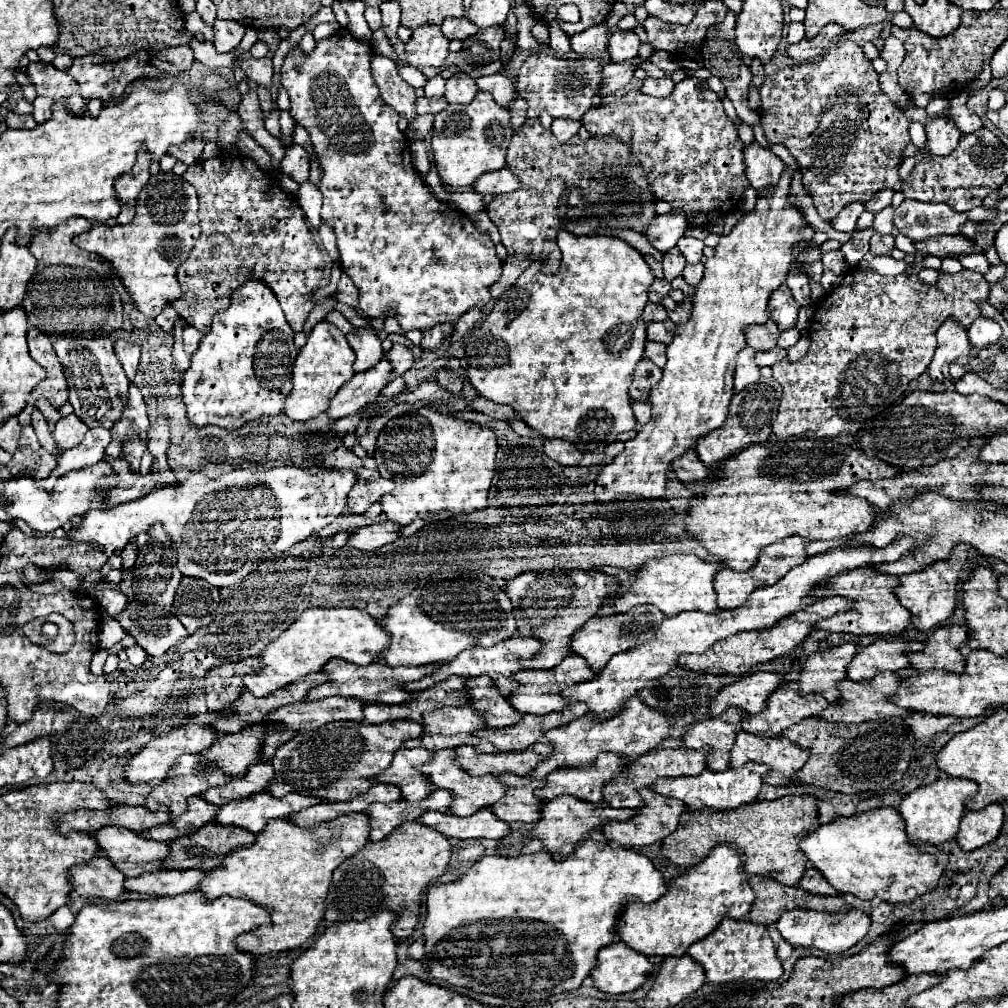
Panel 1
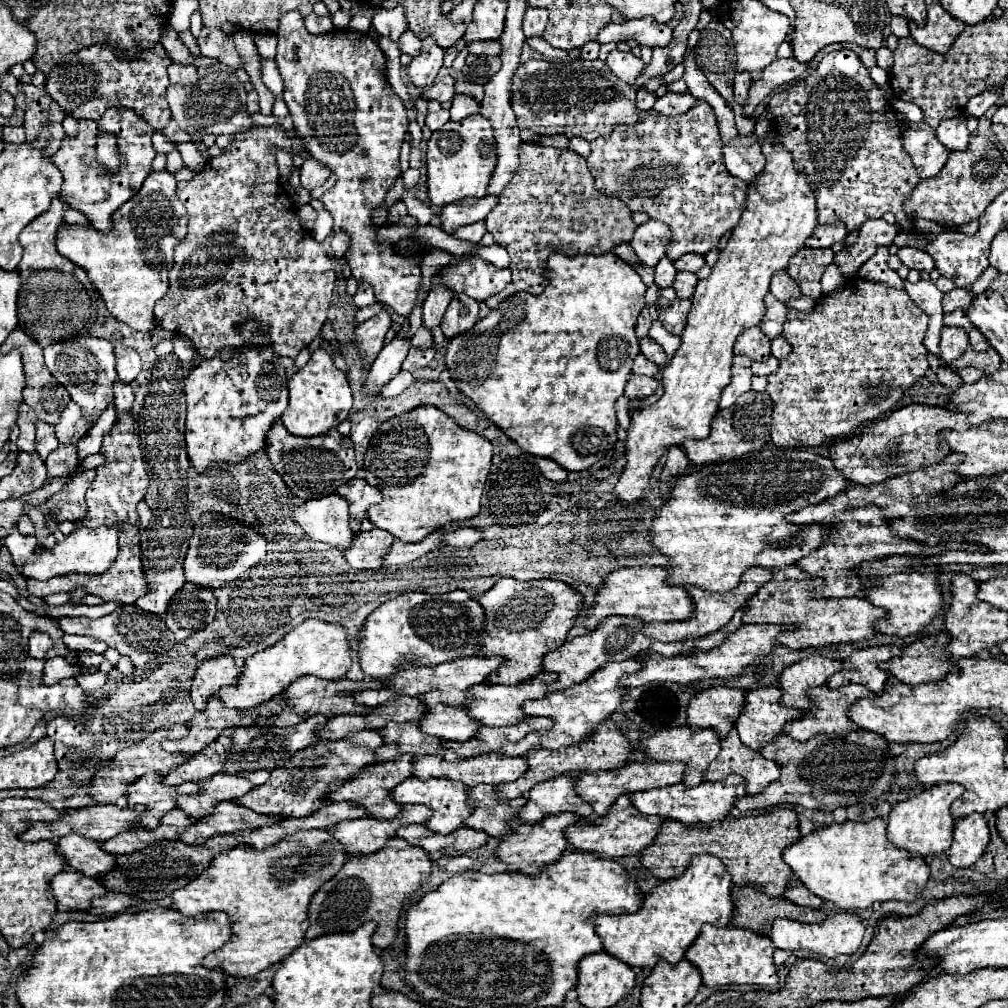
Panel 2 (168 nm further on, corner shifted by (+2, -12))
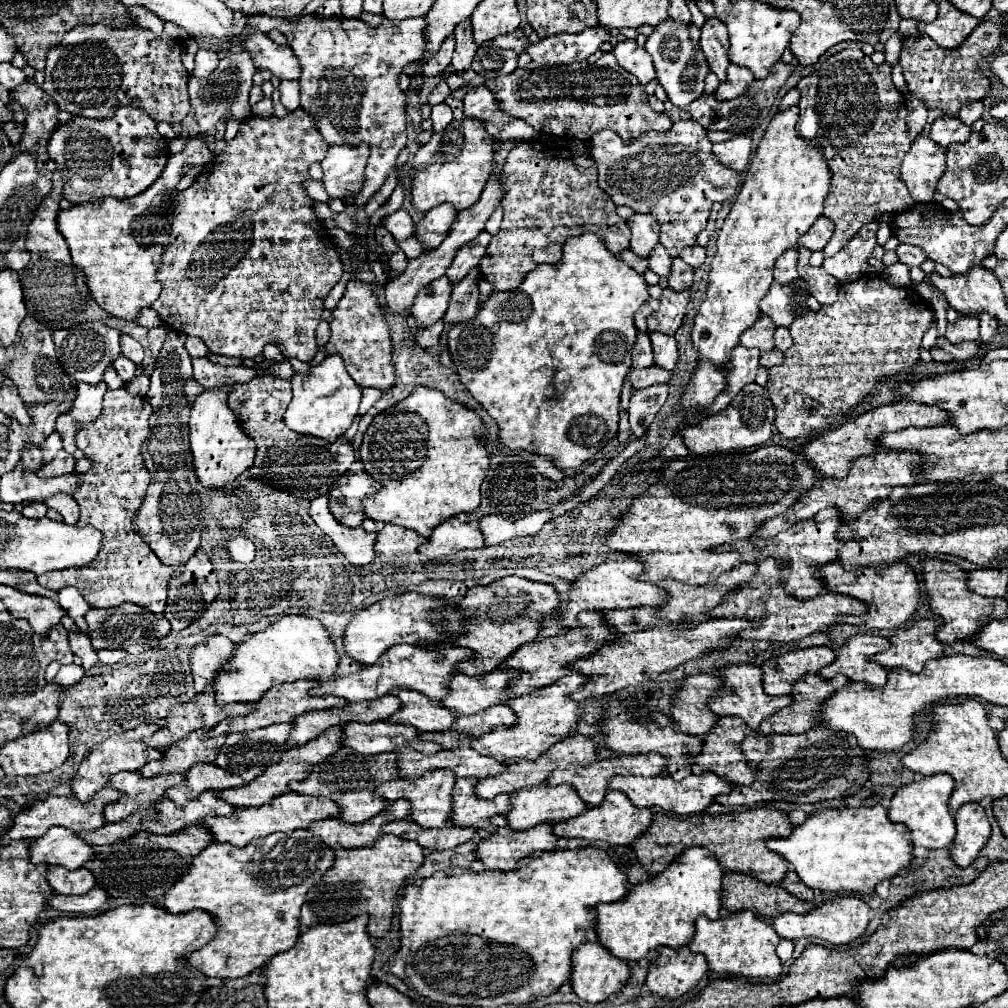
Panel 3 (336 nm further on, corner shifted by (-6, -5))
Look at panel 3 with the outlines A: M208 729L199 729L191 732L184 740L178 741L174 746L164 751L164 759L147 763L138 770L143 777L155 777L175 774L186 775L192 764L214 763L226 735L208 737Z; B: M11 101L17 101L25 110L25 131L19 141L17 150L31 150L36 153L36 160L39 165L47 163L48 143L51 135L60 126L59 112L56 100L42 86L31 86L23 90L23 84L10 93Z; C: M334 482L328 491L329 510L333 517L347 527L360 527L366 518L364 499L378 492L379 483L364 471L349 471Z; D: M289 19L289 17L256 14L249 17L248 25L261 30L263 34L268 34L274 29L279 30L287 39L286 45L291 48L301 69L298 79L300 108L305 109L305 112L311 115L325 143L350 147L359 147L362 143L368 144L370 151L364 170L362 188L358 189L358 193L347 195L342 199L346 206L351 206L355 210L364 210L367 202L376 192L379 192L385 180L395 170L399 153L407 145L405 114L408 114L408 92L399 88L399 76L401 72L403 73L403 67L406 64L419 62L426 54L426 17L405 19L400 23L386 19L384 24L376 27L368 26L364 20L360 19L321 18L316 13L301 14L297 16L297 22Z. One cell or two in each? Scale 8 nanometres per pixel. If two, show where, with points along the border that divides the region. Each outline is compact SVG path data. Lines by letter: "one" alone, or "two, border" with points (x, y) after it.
A: one
B: one
C: one
D: one

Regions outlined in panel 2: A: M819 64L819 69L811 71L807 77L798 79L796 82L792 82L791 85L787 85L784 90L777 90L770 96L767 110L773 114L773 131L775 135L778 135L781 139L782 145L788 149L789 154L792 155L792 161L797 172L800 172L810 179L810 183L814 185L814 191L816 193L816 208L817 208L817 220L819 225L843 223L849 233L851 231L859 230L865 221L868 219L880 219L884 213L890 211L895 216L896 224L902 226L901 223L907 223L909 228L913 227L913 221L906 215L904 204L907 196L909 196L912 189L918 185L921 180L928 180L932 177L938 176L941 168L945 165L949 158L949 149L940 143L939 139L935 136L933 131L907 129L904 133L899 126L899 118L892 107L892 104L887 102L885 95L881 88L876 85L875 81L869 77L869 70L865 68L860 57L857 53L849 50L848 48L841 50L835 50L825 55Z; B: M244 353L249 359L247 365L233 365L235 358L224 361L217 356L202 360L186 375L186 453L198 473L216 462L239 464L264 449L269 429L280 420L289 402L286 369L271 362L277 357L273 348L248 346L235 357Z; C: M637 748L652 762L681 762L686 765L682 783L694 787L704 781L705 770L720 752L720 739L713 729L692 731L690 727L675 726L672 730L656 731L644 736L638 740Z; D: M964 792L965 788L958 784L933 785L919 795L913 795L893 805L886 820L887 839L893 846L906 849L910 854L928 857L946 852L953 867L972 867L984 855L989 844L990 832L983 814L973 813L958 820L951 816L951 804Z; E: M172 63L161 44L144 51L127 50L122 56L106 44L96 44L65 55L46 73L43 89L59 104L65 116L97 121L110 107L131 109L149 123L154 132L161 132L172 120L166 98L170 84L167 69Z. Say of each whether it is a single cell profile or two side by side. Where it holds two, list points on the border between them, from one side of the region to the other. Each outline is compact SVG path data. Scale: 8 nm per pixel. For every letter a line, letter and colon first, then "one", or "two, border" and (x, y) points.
A: two, border (902, 133), (901, 145), (922, 179)
B: one
C: one
D: two, border (955, 820), (952, 828), (952, 839), (947, 852)
E: one

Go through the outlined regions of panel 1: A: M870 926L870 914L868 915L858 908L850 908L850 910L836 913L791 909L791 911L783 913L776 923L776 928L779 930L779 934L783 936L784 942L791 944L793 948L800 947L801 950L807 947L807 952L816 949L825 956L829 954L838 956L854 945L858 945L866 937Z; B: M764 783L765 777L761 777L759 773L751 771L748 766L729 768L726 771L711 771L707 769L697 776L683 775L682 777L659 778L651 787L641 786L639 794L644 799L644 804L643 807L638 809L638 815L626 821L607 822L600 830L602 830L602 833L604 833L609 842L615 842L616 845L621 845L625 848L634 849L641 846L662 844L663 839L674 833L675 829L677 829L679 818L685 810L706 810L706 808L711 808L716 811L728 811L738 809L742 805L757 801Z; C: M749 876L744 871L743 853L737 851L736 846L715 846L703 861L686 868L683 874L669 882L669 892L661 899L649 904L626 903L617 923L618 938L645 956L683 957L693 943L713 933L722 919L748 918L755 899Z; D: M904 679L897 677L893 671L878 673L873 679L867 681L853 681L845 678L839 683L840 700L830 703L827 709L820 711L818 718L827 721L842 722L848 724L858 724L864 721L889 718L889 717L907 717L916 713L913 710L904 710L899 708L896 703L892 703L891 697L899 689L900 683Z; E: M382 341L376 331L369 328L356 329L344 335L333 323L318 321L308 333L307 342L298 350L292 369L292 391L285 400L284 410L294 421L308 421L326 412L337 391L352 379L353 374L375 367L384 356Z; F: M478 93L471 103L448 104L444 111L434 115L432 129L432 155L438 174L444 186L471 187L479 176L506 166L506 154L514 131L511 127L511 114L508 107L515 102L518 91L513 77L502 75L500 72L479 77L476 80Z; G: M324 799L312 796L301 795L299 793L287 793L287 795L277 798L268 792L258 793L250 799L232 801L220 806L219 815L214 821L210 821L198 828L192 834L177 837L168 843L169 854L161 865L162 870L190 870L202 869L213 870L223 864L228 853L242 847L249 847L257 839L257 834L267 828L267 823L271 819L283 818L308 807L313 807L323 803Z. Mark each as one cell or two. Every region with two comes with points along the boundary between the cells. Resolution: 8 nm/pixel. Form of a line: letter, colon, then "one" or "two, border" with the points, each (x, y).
A: one
B: two, border (651, 787), (652, 790), (664, 796), (677, 798), (688, 809)
C: one
D: one
E: two, border (346, 336), (346, 341), (355, 355), (355, 360), (352, 363), (354, 373)
F: two, border (478, 90), (485, 90), (501, 106), (507, 108)
G: two, border (214, 821), (222, 824), (242, 826), (256, 834)

